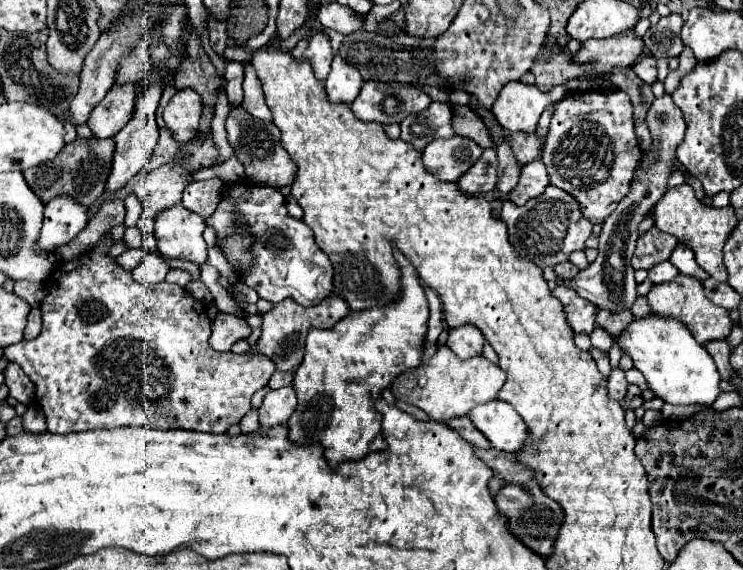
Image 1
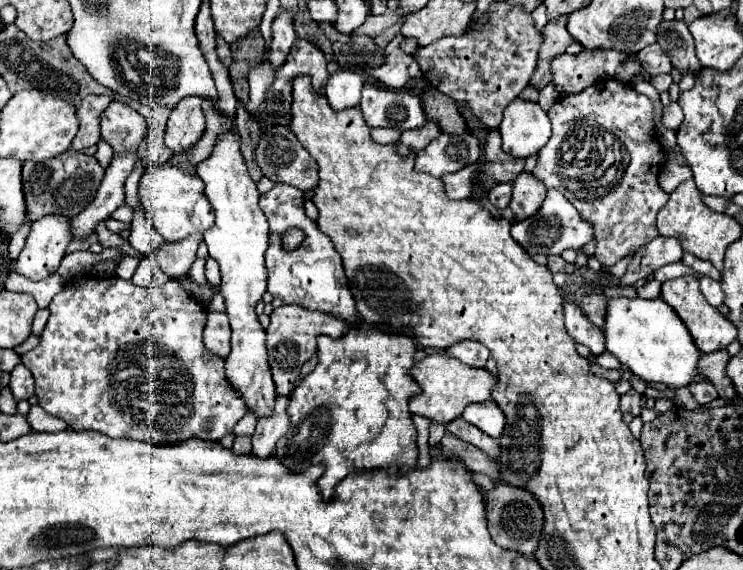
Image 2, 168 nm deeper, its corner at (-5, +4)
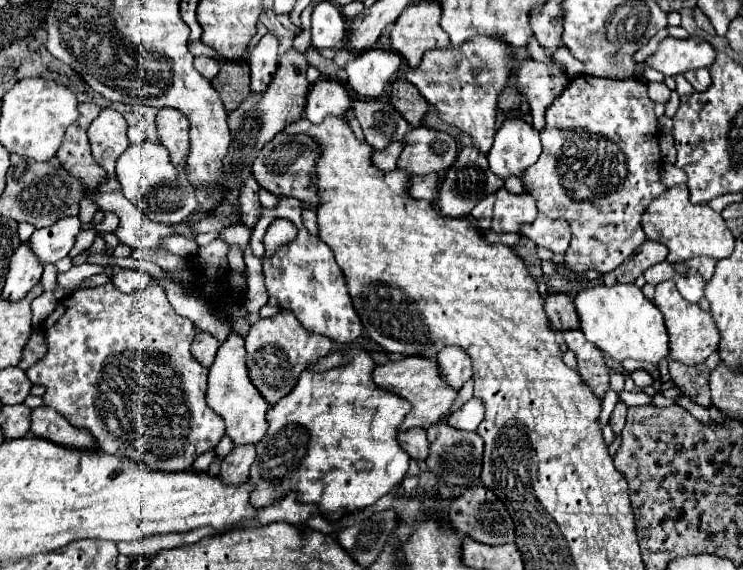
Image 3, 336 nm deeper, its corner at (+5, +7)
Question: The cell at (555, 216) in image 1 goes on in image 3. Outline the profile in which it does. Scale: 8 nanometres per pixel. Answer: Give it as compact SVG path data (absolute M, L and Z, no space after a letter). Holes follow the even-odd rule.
M543 213L537 215L537 219L529 225L521 225L521 235L531 239L535 245L543 245L555 253L565 253L571 241L569 223L567 221L549 221Z

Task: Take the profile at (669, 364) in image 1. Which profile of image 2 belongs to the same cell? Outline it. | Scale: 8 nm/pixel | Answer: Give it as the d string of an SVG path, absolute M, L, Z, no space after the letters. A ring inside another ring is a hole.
M609 298L603 324L605 348L619 358L635 376L647 382L663 382L673 388L689 386L697 374L699 350L691 340L685 324L675 316L673 308L661 298Z

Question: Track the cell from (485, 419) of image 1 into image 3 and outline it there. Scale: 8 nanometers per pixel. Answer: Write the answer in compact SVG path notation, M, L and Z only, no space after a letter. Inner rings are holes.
M475 397L469 399L461 409L457 409L455 413L451 413L447 417L447 423L453 425L455 429L463 429L463 431L477 431L477 427L481 425L485 417L485 405L483 401L477 401Z

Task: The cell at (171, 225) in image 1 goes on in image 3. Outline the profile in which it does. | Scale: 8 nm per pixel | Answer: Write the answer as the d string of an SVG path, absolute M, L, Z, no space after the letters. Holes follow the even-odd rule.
M143 141L139 145L129 145L129 149L117 161L117 179L123 195L155 223L185 223L197 207L193 185L187 181L185 173L171 163L169 151L159 143L153 145Z

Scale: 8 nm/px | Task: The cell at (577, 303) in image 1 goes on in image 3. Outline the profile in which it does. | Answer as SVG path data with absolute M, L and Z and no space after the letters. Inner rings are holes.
M565 331L561 333L565 343L571 351L575 351L579 361L579 375L583 381L597 393L597 397L603 397L605 389L609 387L609 377L603 361L603 353L585 341L585 335L581 331Z

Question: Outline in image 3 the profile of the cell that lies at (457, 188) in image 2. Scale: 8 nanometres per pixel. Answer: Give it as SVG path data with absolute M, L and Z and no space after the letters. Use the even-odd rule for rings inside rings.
M429 173L429 175L421 175L421 177L413 177L411 181L411 197L415 199L427 199L433 201L437 197L437 189L441 185L441 177L439 173Z

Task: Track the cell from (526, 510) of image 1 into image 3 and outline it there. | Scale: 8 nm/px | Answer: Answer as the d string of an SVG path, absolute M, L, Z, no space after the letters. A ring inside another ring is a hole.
M483 485L467 489L461 497L451 501L449 507L449 519L453 521L455 529L461 535L469 535L479 543L485 545L503 545L503 543L515 543L515 529L513 519L509 517L509 511L505 509L505 503L495 497L491 489L485 489Z

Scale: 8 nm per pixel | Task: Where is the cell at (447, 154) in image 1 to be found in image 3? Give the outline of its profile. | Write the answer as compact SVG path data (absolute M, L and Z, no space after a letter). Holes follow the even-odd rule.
M415 127L405 135L405 147L399 155L397 167L413 175L443 173L457 159L459 147L449 133Z

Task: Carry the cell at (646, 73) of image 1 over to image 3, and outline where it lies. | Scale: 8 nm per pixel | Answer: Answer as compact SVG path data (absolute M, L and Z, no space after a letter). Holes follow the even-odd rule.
M649 81L647 83L647 87L649 87L649 97L653 99L653 101L659 101L659 103L665 103L667 99L669 99L669 87L665 85L665 83L653 83L653 81Z

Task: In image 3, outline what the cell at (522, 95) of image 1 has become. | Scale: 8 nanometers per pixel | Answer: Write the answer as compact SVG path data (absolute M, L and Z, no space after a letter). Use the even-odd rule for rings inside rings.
M509 117L497 129L487 159L491 171L507 179L509 175L521 175L529 165L539 159L539 155L539 131L521 117Z

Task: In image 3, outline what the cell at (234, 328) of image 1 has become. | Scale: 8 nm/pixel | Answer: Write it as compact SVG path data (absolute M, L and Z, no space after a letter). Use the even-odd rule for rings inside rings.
M197 331L195 339L193 339L193 343L191 343L191 353L193 353L193 357L195 357L201 365L209 367L209 365L213 363L213 359L215 359L217 349L219 349L219 341L217 341L211 333Z

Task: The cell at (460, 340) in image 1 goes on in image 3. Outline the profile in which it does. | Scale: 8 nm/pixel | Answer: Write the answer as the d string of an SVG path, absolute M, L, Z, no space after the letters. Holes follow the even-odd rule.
M447 345L441 349L441 353L437 353L437 363L445 381L455 389L461 389L463 383L473 375L473 365L467 353L457 345Z

